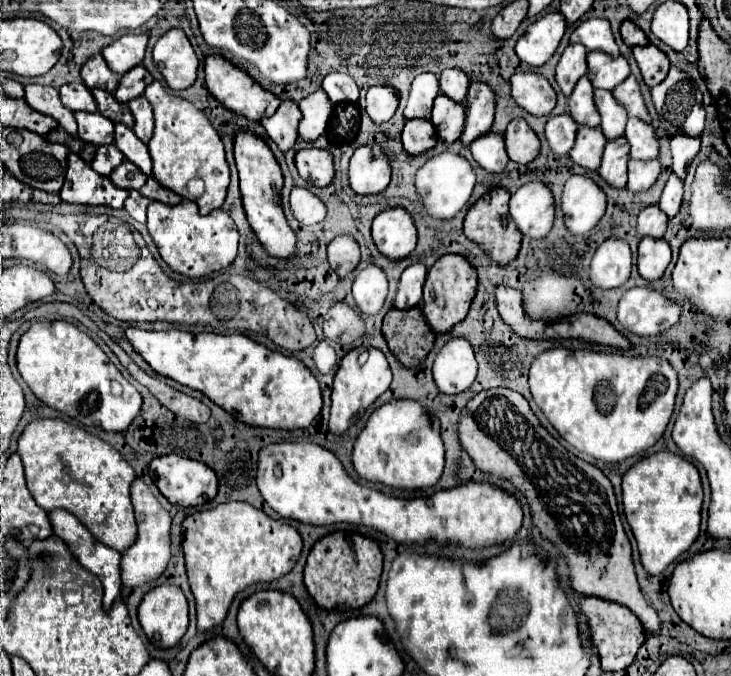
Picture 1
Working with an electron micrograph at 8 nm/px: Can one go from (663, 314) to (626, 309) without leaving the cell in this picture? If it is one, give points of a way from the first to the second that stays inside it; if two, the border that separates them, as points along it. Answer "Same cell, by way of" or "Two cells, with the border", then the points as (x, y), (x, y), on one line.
Same cell, by way of (644, 313)

